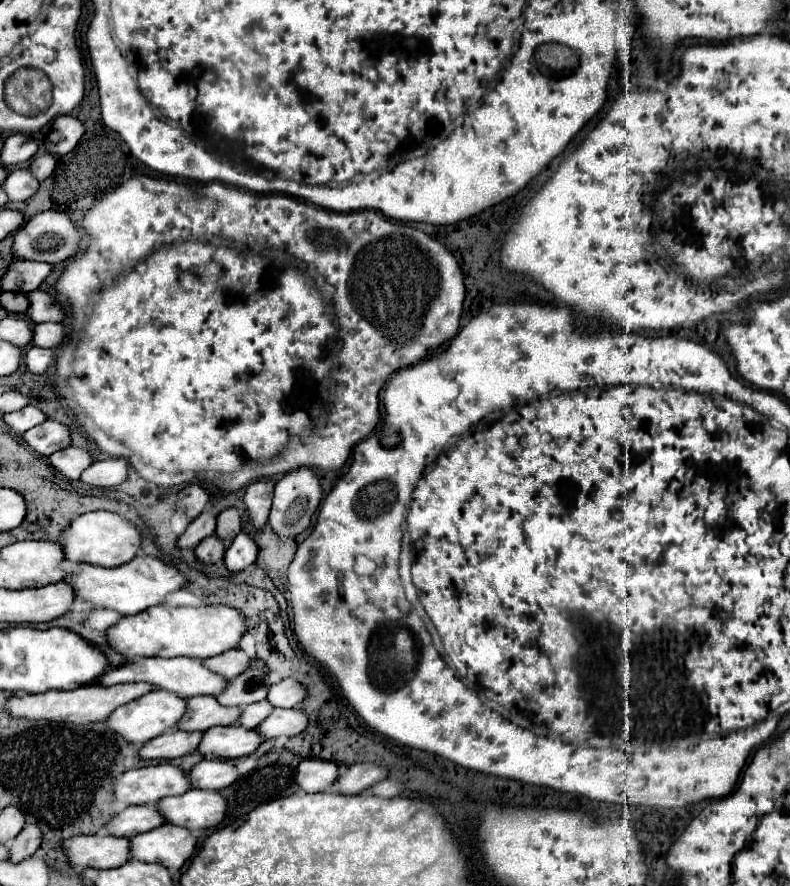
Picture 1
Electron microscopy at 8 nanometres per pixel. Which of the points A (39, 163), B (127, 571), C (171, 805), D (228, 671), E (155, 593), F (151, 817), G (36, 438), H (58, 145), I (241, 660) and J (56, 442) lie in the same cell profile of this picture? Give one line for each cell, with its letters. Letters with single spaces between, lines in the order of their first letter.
A
B E
C
D I
F
G J
H

